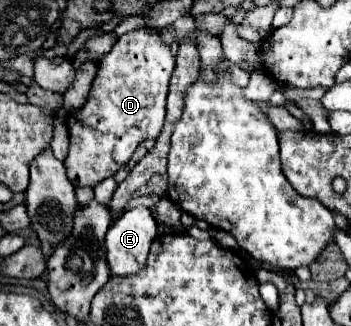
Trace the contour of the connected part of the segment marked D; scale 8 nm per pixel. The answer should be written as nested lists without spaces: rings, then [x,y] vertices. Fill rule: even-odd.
[[[140,27],[122,35],[116,41],[112,51],[102,59],[102,63],[98,63],[98,71],[92,81],[92,89],[86,103],[80,109],[70,111],[66,117],[70,151],[68,157],[64,159],[64,165],[68,171],[68,179],[76,187],[94,187],[102,179],[112,177],[122,165],[130,161],[132,153],[142,141],[158,137],[166,119],[166,95],[172,71],[174,71],[174,55],[170,51],[170,45],[156,29]]]

